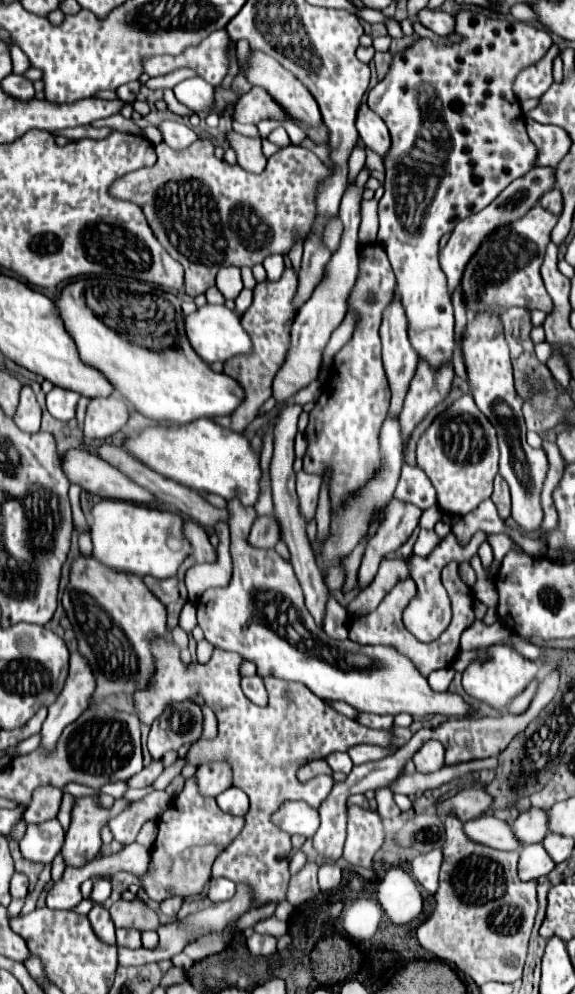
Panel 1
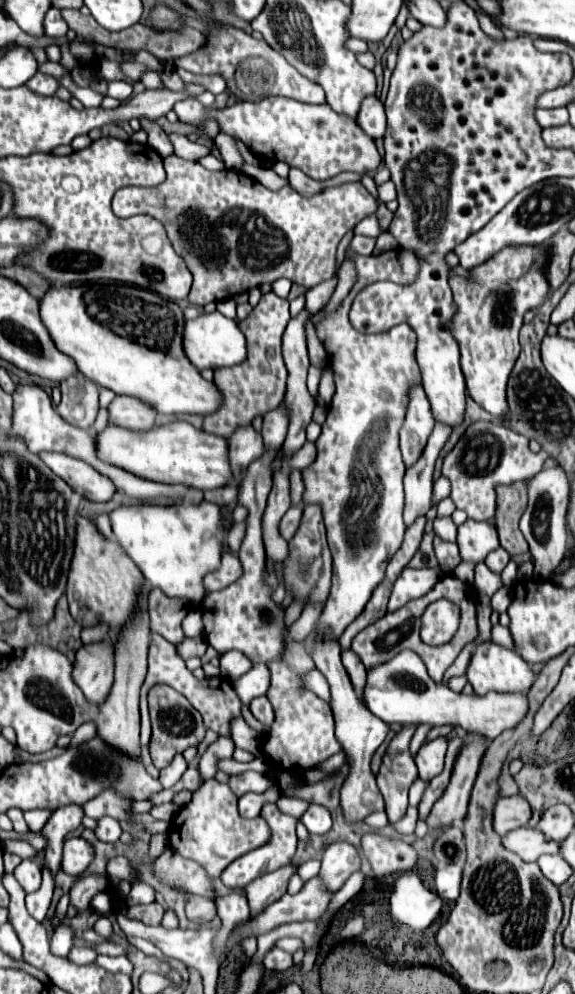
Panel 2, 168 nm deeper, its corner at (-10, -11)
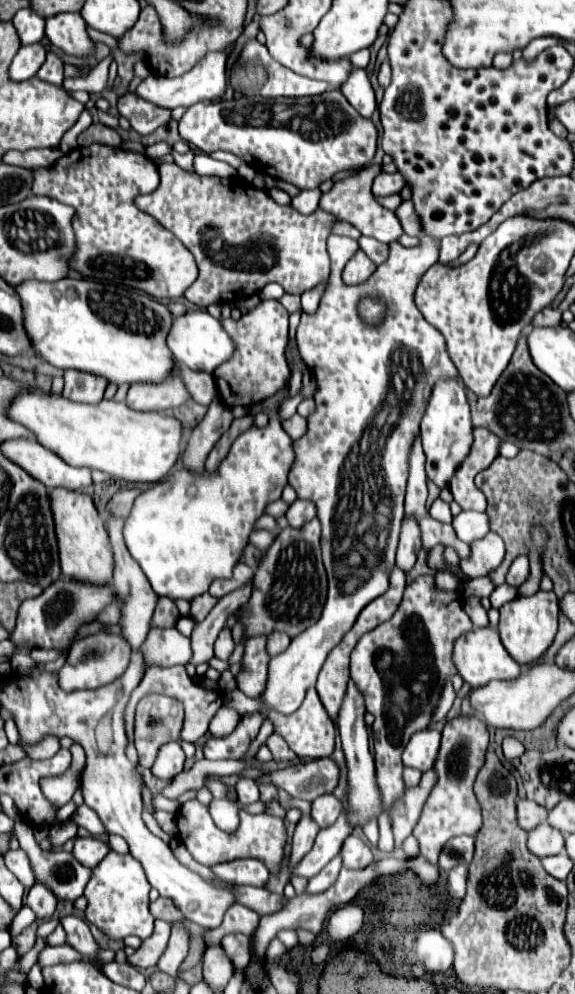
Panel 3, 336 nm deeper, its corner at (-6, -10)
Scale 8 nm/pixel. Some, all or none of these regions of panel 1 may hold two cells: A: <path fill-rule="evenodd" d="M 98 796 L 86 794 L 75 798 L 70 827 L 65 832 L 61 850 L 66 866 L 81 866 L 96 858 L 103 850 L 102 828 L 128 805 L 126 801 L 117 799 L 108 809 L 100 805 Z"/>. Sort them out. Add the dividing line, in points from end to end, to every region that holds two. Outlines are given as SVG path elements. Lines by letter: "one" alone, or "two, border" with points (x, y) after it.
A: one

